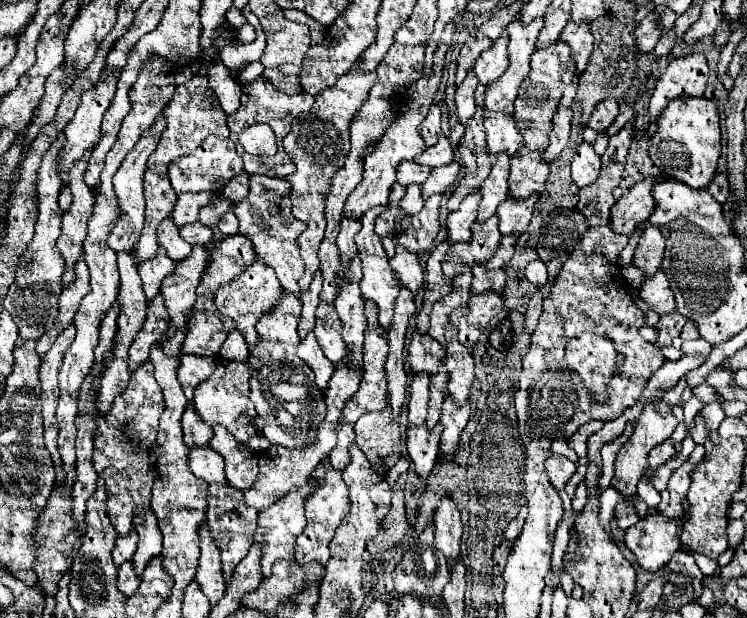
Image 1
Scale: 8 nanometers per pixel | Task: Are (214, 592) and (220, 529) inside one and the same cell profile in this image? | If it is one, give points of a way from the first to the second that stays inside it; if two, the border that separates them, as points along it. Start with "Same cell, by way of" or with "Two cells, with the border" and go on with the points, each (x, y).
Two cells, with the border (206, 520), (210, 534), (221, 554), (223, 577), (227, 585)

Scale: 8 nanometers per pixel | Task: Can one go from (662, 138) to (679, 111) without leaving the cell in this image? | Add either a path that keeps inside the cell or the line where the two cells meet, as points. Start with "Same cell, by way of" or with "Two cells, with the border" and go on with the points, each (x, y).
Same cell, by way of (665, 129)

